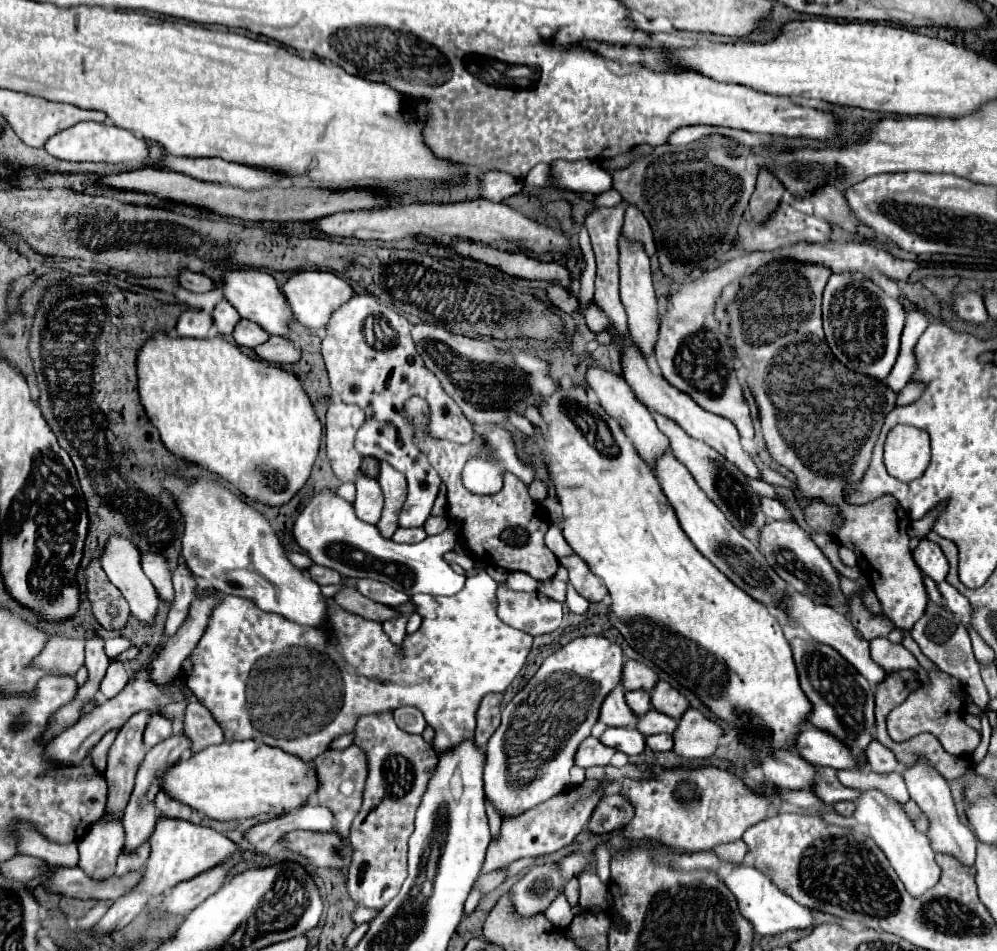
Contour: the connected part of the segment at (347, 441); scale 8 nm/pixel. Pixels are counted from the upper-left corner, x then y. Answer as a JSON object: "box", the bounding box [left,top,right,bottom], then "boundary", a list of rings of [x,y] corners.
{"box":[326,404,364,482],"boundary":[[[332,404],[326,414],[326,450],[334,474],[342,482],[354,482],[362,456],[354,448],[354,436],[364,422],[364,412],[350,404]]]}

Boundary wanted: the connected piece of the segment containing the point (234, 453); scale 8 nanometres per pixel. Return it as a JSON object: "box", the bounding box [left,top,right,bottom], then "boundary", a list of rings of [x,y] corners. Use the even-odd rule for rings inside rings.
{"box":[136,332,322,506],"boundary":[[[164,332],[154,334],[150,340],[144,342],[144,346],[138,350],[136,354],[136,372],[138,372],[138,392],[140,392],[140,402],[144,406],[144,412],[148,416],[148,420],[158,428],[162,442],[166,444],[168,450],[172,450],[178,456],[184,456],[204,468],[208,468],[212,474],[218,474],[222,478],[226,478],[230,484],[234,484],[246,498],[256,500],[256,502],[264,502],[268,506],[282,506],[286,504],[308,480],[312,464],[318,456],[320,450],[320,440],[322,440],[322,424],[314,412],[314,406],[308,398],[308,394],[304,392],[300,380],[270,364],[264,360],[256,360],[246,356],[234,342],[230,342],[228,338],[216,336],[216,338],[204,338],[204,340],[194,340],[194,338],[178,338],[178,336],[168,336]]]}

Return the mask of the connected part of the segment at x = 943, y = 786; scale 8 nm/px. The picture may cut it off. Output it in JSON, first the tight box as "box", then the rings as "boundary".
{"box":[904,756,976,866],"boundary":[[[924,756],[916,758],[914,766],[906,766],[904,768],[904,782],[908,786],[910,798],[920,806],[920,810],[928,816],[930,820],[930,830],[928,830],[928,838],[934,844],[936,852],[946,852],[946,854],[954,854],[962,864],[966,866],[974,866],[974,858],[976,858],[976,838],[974,834],[958,820],[954,802],[952,802],[952,792],[948,782],[940,776],[940,772],[936,774],[934,768],[930,768],[930,762]]]}

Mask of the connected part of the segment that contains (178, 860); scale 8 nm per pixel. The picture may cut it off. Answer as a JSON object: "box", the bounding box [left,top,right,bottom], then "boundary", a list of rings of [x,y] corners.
{"box":[94,816,238,934],"boundary":[[[158,816],[156,828],[150,836],[150,846],[152,846],[152,852],[150,852],[142,882],[132,892],[118,898],[108,908],[104,918],[94,926],[94,932],[102,934],[102,932],[114,932],[114,930],[124,928],[142,912],[142,908],[148,902],[158,900],[164,892],[168,892],[176,884],[190,880],[198,874],[202,874],[204,870],[210,870],[212,866],[220,864],[222,860],[226,860],[230,856],[236,856],[236,852],[238,852],[238,846],[224,834],[220,834],[208,826],[198,826],[198,824],[180,820],[180,818],[166,818],[166,816]]]}

